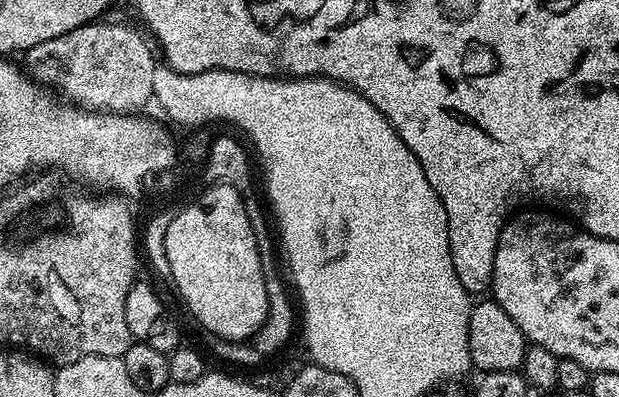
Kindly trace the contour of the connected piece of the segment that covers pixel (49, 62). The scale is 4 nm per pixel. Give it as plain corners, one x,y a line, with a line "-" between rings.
104,22
87,23
62,34
61,37
50,38
49,41
32,46
24,53
25,70
35,82
56,91
62,90
63,98
84,110
115,114
141,112
141,108
153,100
154,69
157,64
152,59
152,51
136,30
126,25

